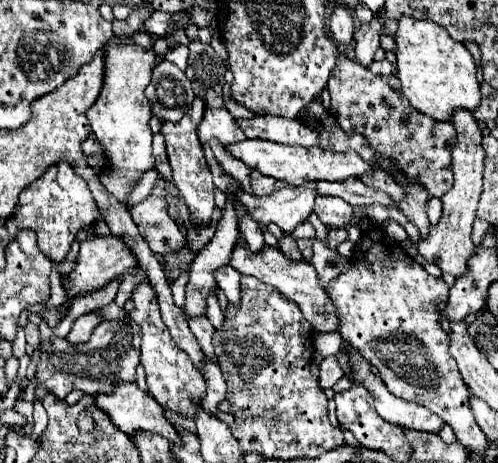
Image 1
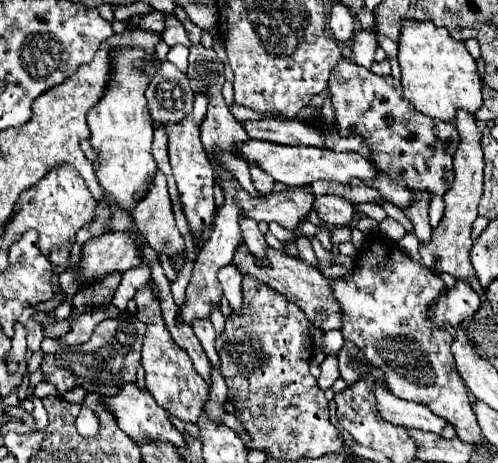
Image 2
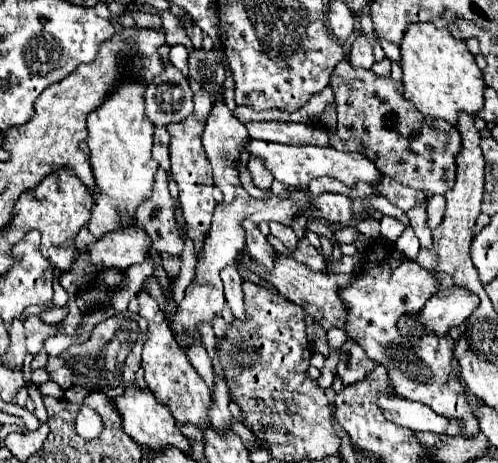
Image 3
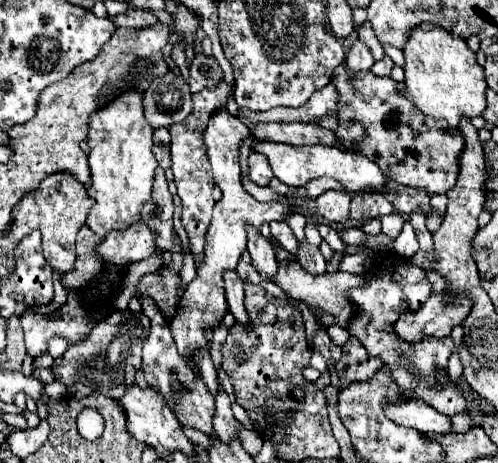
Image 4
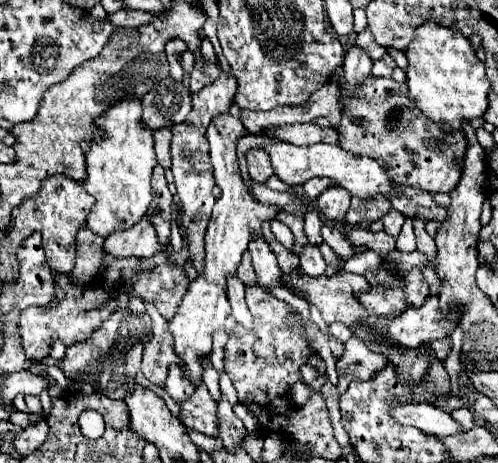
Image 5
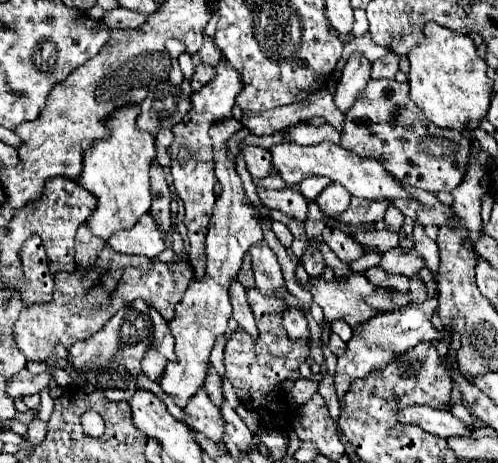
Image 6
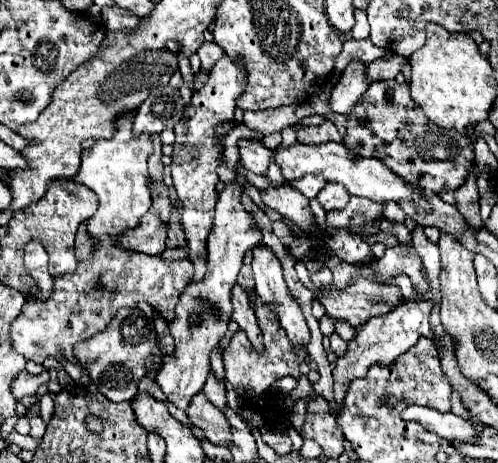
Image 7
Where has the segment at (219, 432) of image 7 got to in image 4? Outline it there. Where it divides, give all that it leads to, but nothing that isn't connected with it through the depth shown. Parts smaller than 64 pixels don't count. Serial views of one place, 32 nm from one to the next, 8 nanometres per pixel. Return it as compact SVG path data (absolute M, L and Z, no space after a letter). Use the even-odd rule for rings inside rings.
M196 380L196 384L192 384L192 392L188 392L188 396L180 396L174 402L174 414L184 426L192 426L208 436L214 434L214 396L208 392L208 388L204 388L202 380Z

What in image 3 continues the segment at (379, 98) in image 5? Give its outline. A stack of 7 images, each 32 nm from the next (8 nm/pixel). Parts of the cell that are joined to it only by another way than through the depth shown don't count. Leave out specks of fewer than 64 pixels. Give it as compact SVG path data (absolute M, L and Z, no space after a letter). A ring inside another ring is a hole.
M342 60L332 72L330 86L336 94L336 136L342 140L360 140L366 158L372 160L384 176L422 190L428 196L446 194L454 186L456 156L462 148L460 132L446 120L432 120L414 108L402 94L402 82L380 78L372 70L350 68L350 64Z

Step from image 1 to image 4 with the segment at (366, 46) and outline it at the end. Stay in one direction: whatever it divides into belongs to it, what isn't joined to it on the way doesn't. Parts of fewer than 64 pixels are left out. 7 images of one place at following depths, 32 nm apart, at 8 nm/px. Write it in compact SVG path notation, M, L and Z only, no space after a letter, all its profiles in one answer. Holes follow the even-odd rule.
M356 40L356 42L352 44L352 48L350 48L348 56L346 56L346 62L344 62L346 70L348 70L350 74L358 74L358 72L370 72L372 64L374 64L372 54L368 52L368 48L366 48L366 46L364 46L360 40Z

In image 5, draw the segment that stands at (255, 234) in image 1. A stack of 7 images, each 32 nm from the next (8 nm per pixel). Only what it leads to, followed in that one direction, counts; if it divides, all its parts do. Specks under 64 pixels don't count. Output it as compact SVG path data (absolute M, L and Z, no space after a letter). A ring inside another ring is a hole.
M264 238L252 240L248 250L252 254L252 266L254 266L254 272L258 278L258 286L264 290L270 290L270 286L282 286L280 266L278 266L276 256L270 250L268 242Z

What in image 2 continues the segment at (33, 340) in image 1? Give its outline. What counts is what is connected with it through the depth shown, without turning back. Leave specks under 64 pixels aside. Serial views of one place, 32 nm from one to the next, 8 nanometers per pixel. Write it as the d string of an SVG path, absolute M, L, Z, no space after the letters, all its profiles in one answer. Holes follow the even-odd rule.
M30 318L30 320L24 324L24 328L26 328L26 338L28 338L28 350L30 350L30 352L38 352L42 340L46 338L46 336L44 336L44 326L42 326L40 322L36 322L34 318Z

